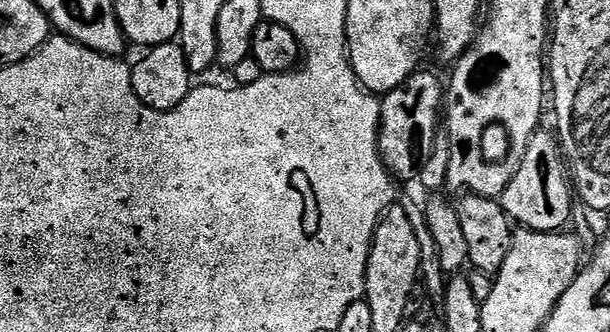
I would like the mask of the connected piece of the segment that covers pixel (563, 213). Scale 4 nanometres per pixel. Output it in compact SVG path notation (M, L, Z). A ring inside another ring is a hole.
M539 130L534 135L524 154L524 162L520 162L520 170L516 170L512 182L508 182L508 186L500 197L502 209L510 215L511 221L531 232L563 231L571 223L572 213L576 208L576 196L572 191L572 176L568 171L568 161L563 153L559 137L553 131L550 132Z

